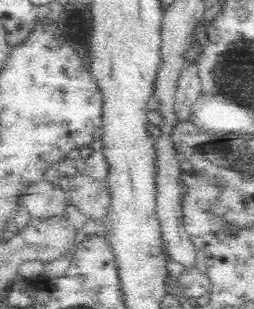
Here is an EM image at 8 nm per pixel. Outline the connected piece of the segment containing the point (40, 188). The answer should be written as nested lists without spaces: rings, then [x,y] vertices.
[[[44,180],[32,183],[16,195],[16,210],[22,209],[30,219],[66,215],[67,193]]]

